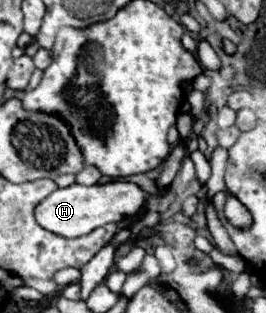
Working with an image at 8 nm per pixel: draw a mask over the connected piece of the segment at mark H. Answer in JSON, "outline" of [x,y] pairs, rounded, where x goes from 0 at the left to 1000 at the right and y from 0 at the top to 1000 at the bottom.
{"outline":[[[429,578],[346,597],[278,585],[263,597],[211,604],[173,636],[158,636],[128,668],[128,700],[158,732],[195,738],[226,757],[308,757],[398,712],[444,712],[466,693],[504,693],[534,655],[541,655],[541,610],[504,585]]]}

